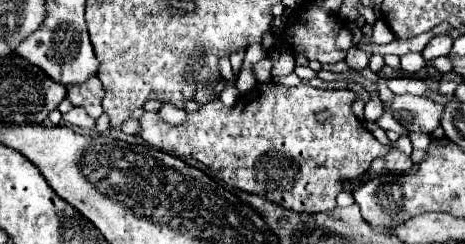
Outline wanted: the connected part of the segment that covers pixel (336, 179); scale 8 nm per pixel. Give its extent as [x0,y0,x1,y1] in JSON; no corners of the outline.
[139,82,391,212]

